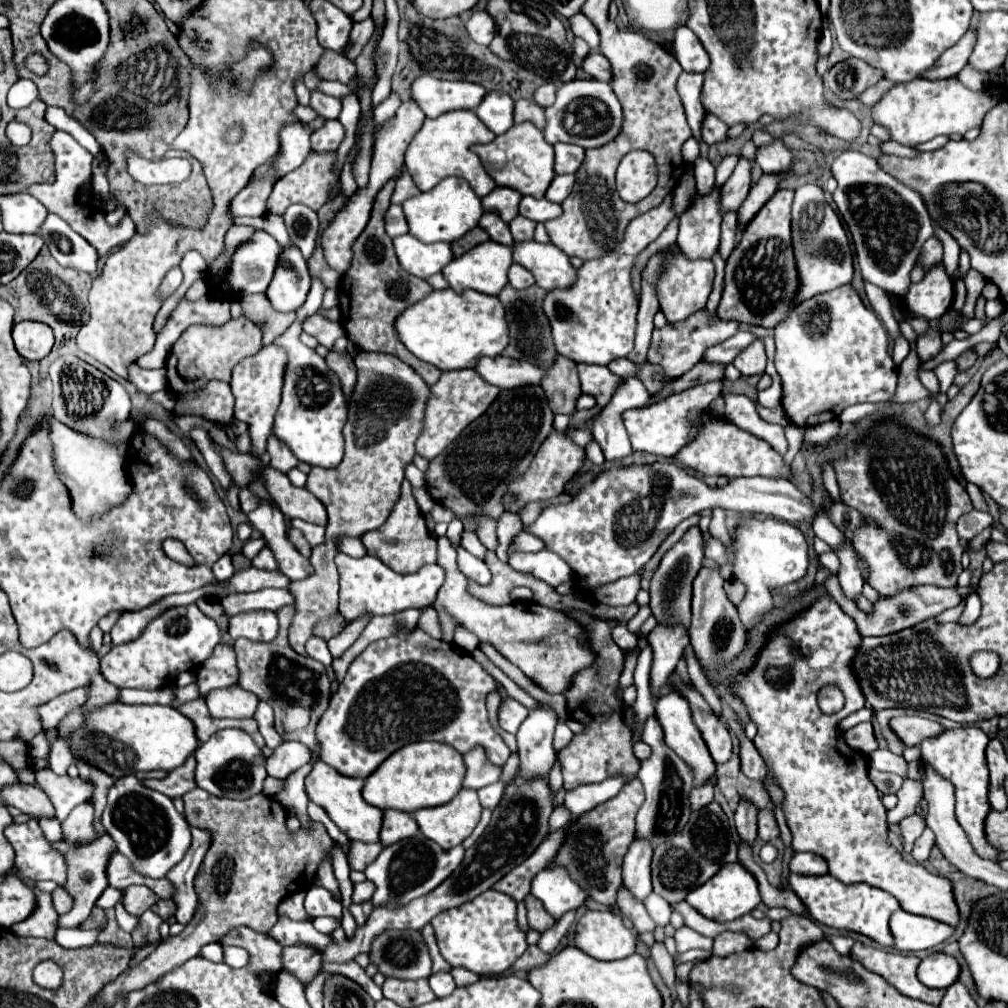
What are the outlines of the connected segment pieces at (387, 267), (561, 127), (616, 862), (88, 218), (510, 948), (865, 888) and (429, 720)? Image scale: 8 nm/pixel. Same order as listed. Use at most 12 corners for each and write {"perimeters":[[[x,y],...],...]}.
{"perimeters":[[[394,181],[374,199],[340,281],[342,325],[362,351],[442,371],[398,343],[394,319],[432,287],[398,265],[384,231]],[[572,79],[546,107],[544,139],[602,147],[622,107],[596,79]],[[642,781],[578,815],[546,869],[616,905]],[[56,130],[54,183],[28,193],[60,215],[102,259],[136,230],[125,213],[105,213],[78,203],[94,157],[72,135]],[[492,889],[432,919],[452,967],[504,973],[528,947]],[[832,875],[788,885],[818,923],[892,945],[890,893]],[[412,629],[350,663],[320,759],[366,779],[408,743],[502,767],[494,679]]]}

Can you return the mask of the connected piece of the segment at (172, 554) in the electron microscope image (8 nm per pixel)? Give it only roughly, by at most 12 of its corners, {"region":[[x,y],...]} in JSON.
{"region":[[168,538],[162,548],[168,557],[188,566],[196,563],[177,539]]}

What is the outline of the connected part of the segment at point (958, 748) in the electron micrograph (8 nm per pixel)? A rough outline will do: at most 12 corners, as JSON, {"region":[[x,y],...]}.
{"region":[[978,727],[948,729],[920,745],[924,767],[954,785],[956,821],[982,859],[986,749]]}

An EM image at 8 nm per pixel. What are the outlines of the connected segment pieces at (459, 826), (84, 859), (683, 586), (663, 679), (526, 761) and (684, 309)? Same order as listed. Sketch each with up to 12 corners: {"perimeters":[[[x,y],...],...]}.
{"perimeters":[[[462,789],[412,817],[444,849],[460,845],[480,821],[476,791]],[[114,839],[54,847],[66,857],[74,907],[60,927],[80,927],[106,889]],[[698,527],[666,551],[650,579],[658,623],[690,629],[692,581],[704,559]],[[658,625],[648,635],[654,649],[650,681],[656,695],[668,683],[690,643],[682,627]],[[532,707],[518,737],[520,775],[548,777],[556,711]],[[670,259],[658,281],[670,323],[706,307],[712,261]]]}

